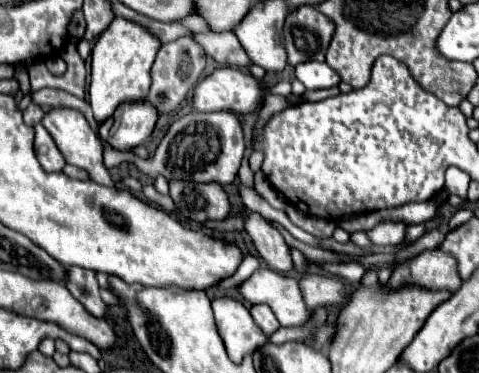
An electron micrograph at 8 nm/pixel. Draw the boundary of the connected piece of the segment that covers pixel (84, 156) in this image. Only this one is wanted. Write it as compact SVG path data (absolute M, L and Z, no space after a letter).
M57 107L57 109L51 109L43 117L43 125L51 133L53 141L57 143L59 151L63 153L63 157L65 157L65 161L69 165L75 165L75 167L87 171L89 179L95 181L95 183L99 183L99 185L105 185L105 187L113 187L115 185L111 181L111 175L109 175L107 167L103 165L103 147L101 147L101 141L93 133L93 129L89 127L89 123L85 121L83 113L79 113L75 109L67 109L67 107Z

